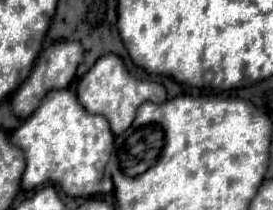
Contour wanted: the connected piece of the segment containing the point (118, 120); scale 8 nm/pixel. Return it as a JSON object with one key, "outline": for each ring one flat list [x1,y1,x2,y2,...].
{"outline":[[108,53,108,55,100,57,94,63,94,67,78,81,76,93,78,93,78,101,84,105,84,109,88,113,104,115,108,119,110,129,114,131,114,135,120,135,122,131,126,131,130,127,140,103,144,103,144,101,164,103,166,101,164,85,160,85,156,81,138,81,138,79,134,79,128,73,128,69,124,67,122,59,114,53]]}

